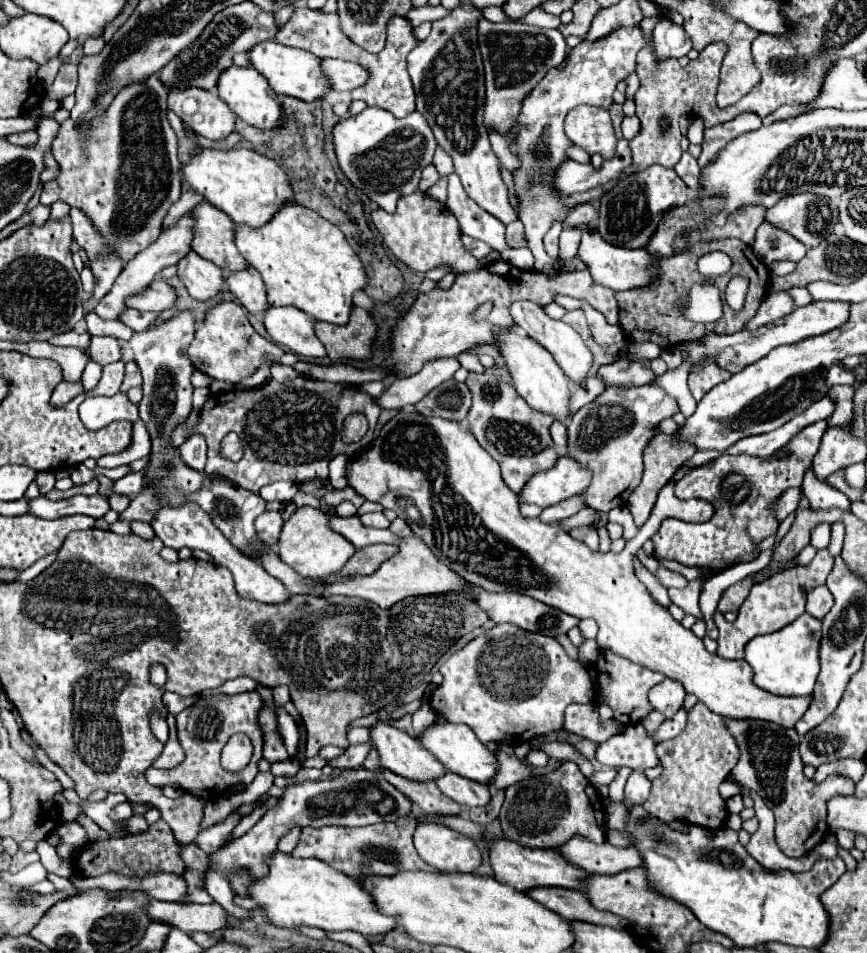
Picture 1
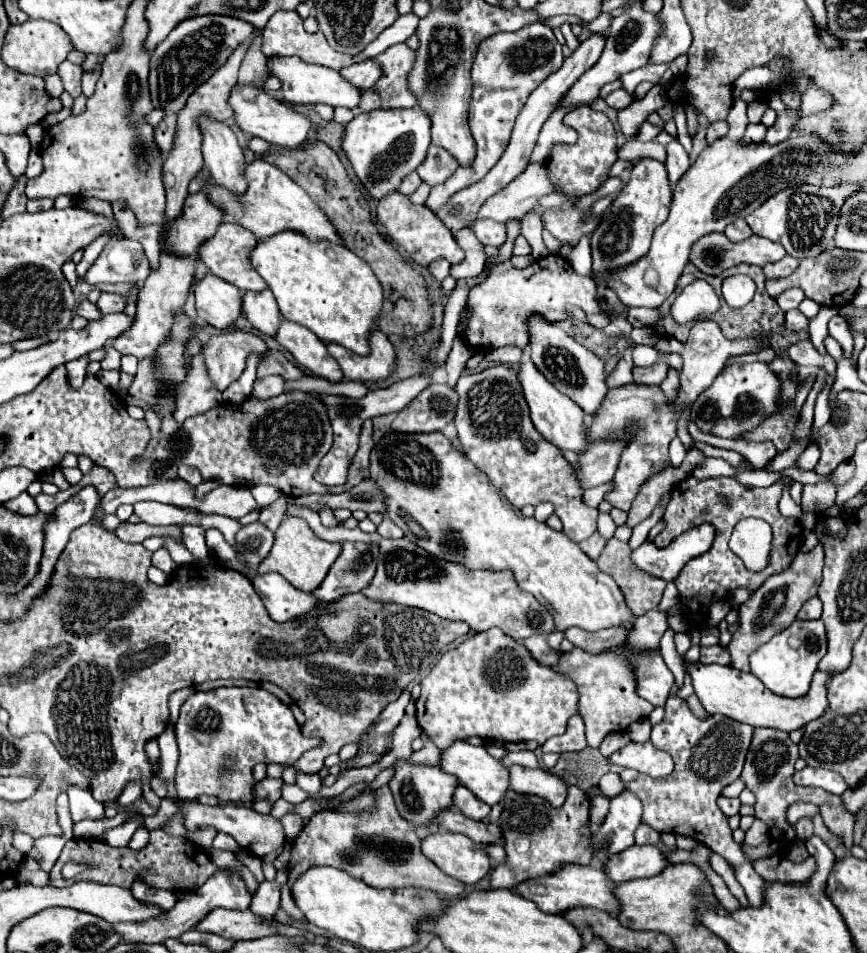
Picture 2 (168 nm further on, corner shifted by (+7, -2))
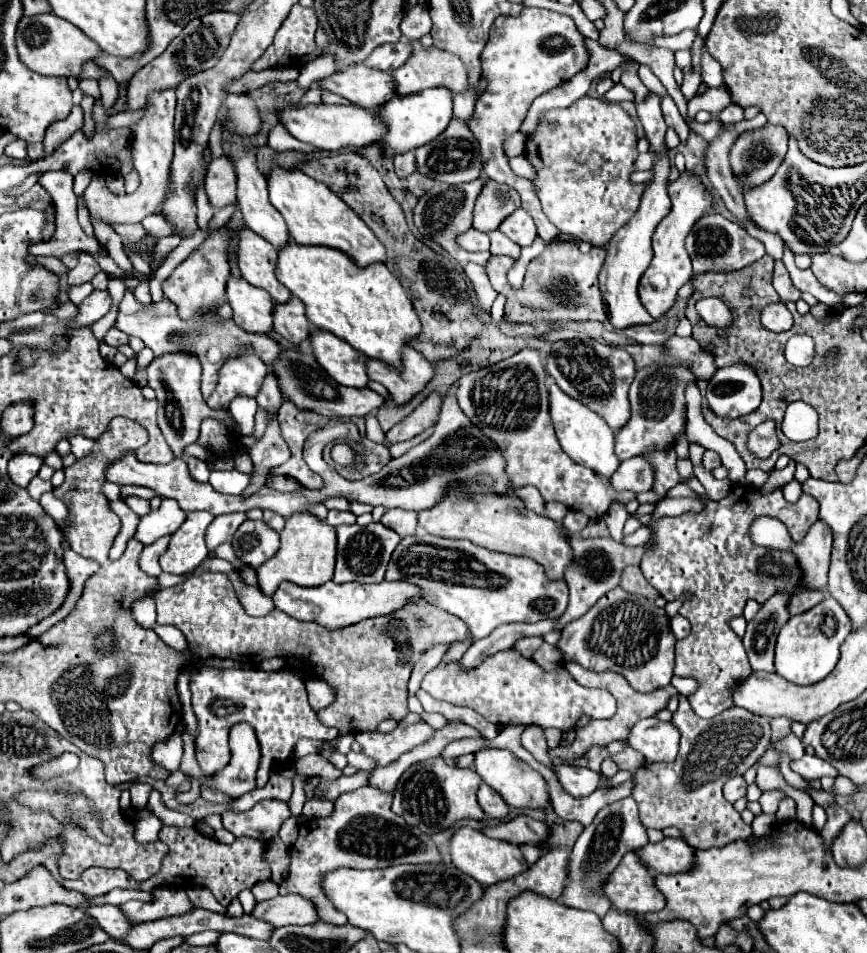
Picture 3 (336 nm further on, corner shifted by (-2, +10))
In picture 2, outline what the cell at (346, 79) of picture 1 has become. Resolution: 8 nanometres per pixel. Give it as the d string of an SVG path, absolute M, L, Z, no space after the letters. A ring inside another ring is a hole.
M367 59L363 63L357 63L357 65L349 65L345 69L339 71L349 83L355 83L355 87L363 87L363 89L371 89L377 79L381 77L383 69L381 65L377 65L373 59Z

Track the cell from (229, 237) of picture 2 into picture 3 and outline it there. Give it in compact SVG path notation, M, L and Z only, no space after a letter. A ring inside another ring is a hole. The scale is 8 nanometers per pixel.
M240 227L236 231L238 237L238 269L242 277L256 285L266 289L276 303L286 303L290 299L290 291L276 279L276 247L268 243L264 237L256 235L248 227Z

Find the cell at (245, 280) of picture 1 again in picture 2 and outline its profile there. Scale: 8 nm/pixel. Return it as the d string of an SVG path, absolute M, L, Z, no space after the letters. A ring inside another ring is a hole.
M269 289L261 293L245 293L243 313L253 323L253 327L257 327L261 333L271 335L271 337L275 337L283 321L281 311L275 303L275 297L271 295Z

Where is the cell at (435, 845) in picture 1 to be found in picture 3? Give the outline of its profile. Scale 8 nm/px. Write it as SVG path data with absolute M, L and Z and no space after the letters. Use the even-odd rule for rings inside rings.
M458 827L454 831L454 835L450 837L448 849L450 849L452 865L456 869L464 871L466 875L474 877L484 887L494 885L494 883L498 883L502 879L514 877L514 875L518 875L518 873L528 869L528 863L524 861L518 845L512 845L508 841L500 841L500 839L490 839L482 831L476 831L472 827Z

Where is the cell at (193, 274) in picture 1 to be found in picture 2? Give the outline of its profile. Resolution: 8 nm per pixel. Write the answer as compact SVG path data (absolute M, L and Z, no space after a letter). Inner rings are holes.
M207 275L195 287L195 303L199 319L207 321L215 329L231 329L243 315L243 291L235 285Z

